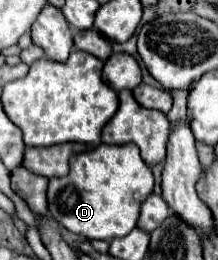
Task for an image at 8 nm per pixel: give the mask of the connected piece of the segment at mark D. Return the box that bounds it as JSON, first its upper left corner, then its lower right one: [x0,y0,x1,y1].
[48,144,152,240]

